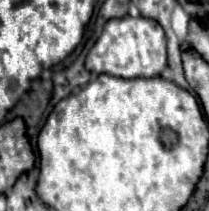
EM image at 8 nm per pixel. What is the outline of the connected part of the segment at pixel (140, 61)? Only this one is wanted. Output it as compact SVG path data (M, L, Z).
M118 17L104 25L102 35L90 49L86 57L86 69L90 73L108 73L114 77L134 79L134 77L156 77L166 67L166 35L162 25L146 17Z

